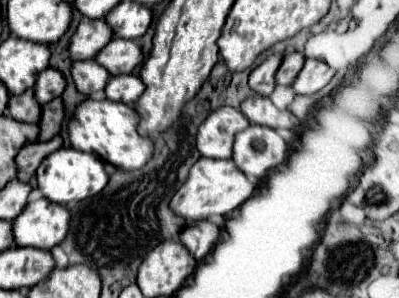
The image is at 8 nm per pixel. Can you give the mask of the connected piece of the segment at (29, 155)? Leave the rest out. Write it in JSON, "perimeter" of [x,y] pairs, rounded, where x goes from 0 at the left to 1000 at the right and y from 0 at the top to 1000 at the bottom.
{"perimeter":[[[140,450],[130,470],[120,477],[85,477],[85,483],[70,483],[60,490],[45,523],[40,523],[40,544],[45,544],[45,570],[50,577],[65,577],[70,591],[85,591],[90,564],[100,557],[100,544],[130,517],[135,503],[155,497],[155,456]]]}

